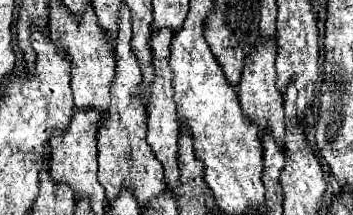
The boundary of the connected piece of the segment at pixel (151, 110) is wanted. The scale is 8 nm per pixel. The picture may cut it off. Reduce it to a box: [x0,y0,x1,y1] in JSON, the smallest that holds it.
[148,29,178,191]

